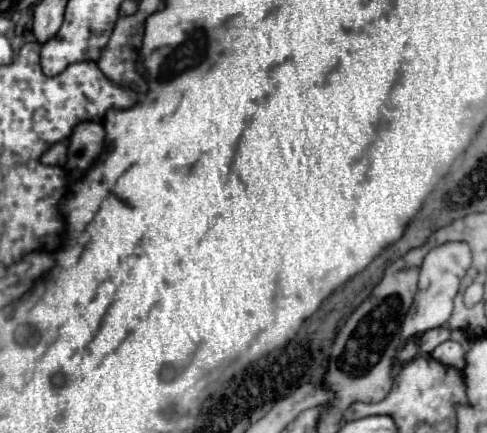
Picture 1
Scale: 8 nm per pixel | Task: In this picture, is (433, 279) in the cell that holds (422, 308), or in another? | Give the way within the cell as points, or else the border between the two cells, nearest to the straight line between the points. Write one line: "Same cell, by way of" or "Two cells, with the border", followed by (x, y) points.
Same cell, by way of (432, 291)

